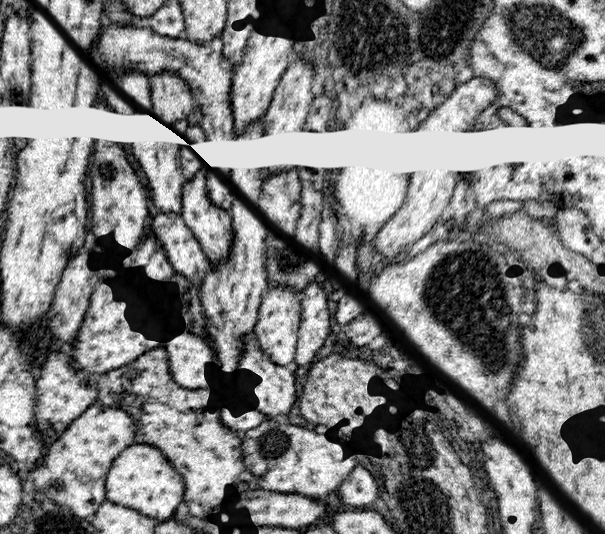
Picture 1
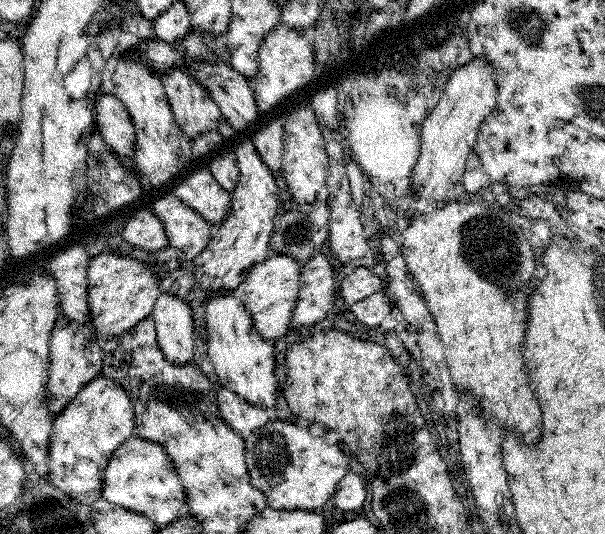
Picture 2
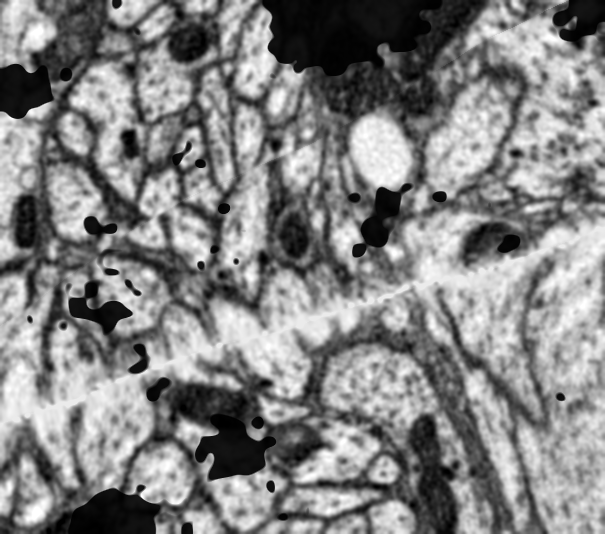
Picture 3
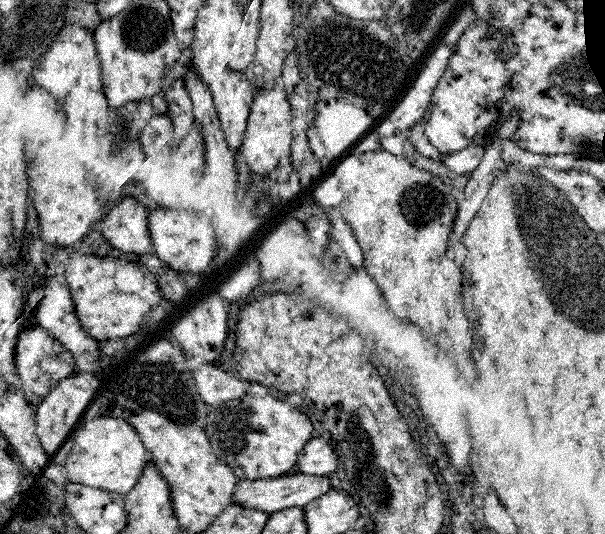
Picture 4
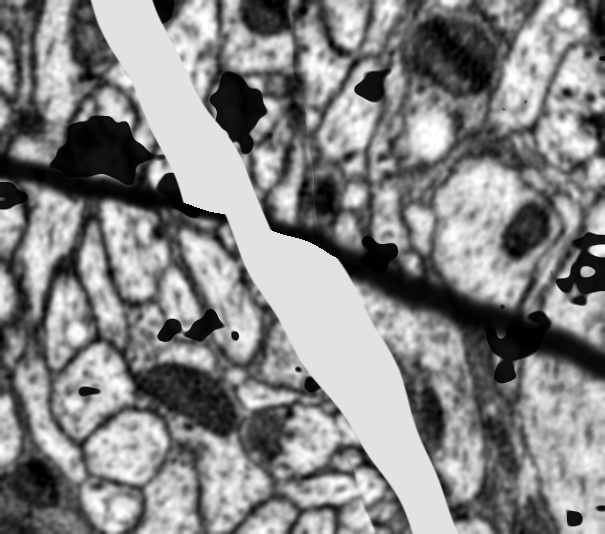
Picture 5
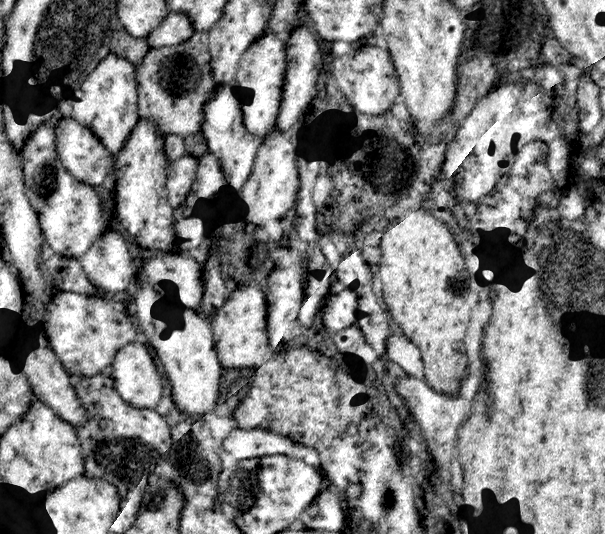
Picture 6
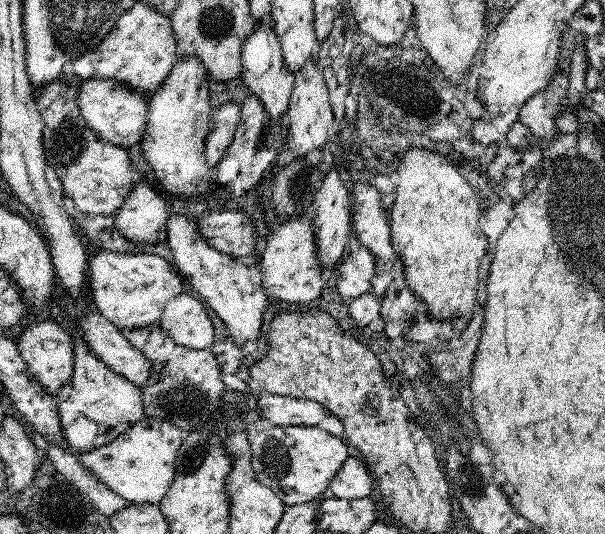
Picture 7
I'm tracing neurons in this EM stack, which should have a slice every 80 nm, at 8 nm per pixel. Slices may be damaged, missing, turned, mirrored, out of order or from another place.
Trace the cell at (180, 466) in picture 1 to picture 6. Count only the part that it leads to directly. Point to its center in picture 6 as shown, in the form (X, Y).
(131, 447)

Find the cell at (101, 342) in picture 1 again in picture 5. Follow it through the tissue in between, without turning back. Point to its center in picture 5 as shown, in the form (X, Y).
(134, 246)

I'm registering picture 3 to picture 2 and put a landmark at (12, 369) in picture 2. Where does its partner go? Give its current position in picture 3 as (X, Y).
(12, 380)

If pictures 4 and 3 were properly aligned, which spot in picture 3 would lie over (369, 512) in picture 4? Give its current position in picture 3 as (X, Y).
(431, 521)

